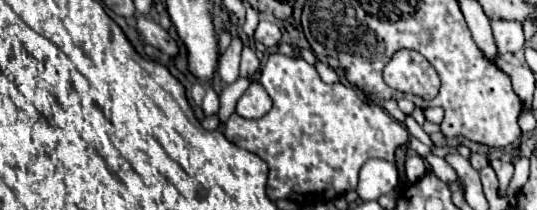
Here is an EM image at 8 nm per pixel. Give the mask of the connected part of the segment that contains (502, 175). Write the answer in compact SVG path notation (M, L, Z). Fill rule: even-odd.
M495 160L495 172L497 172L497 178L499 178L499 188L505 188L509 184L509 180L513 178L513 164L511 162L503 164L503 162Z

